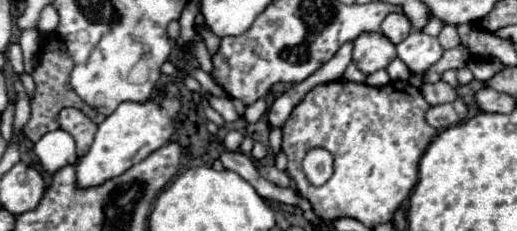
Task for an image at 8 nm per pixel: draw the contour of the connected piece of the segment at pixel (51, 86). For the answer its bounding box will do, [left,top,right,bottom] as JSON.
[23,43,105,143]

